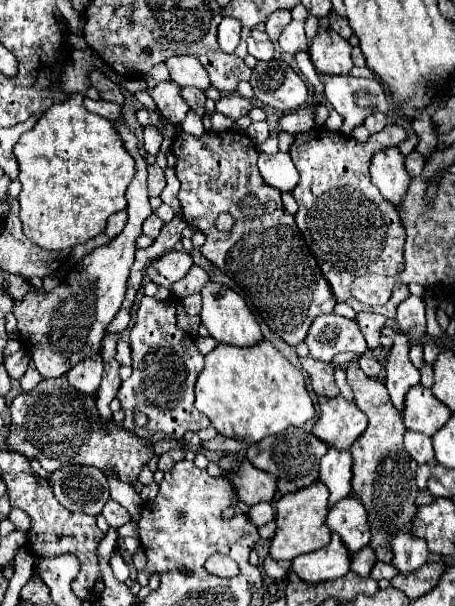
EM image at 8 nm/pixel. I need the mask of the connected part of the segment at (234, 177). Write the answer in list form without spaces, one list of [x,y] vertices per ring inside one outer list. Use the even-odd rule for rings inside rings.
[[[231,129],[223,133],[205,131],[201,137],[193,137],[189,133],[179,131],[173,139],[171,151],[177,157],[175,171],[181,181],[179,201],[183,217],[193,229],[201,231],[207,237],[201,247],[201,253],[247,293],[257,313],[283,341],[287,341],[289,345],[299,345],[307,337],[311,321],[319,313],[331,313],[337,301],[331,297],[331,291],[327,289],[327,281],[323,281],[323,275],[319,273],[315,257],[303,243],[299,227],[295,225],[295,217],[285,211],[281,203],[281,193],[263,181],[257,169],[257,145],[245,133]],[[221,213],[229,213],[235,219],[233,229],[227,233],[215,227],[215,219]]]

